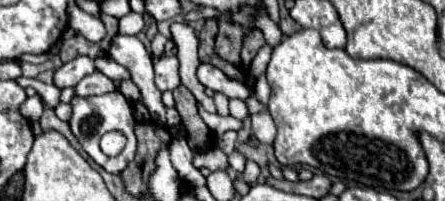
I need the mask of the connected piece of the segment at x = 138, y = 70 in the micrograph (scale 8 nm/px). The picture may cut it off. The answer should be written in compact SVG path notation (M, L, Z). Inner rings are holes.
M116 34L112 40L112 46L108 50L108 56L128 68L132 82L142 92L142 102L148 106L152 120L158 126L166 126L166 108L160 102L162 92L154 84L152 58L148 56L144 44L136 36Z

